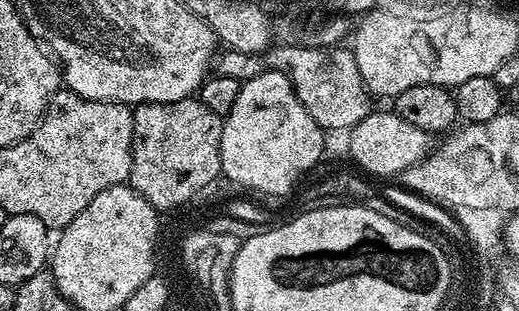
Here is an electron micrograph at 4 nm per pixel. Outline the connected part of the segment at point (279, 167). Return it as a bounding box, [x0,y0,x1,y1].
[222,69,324,197]

